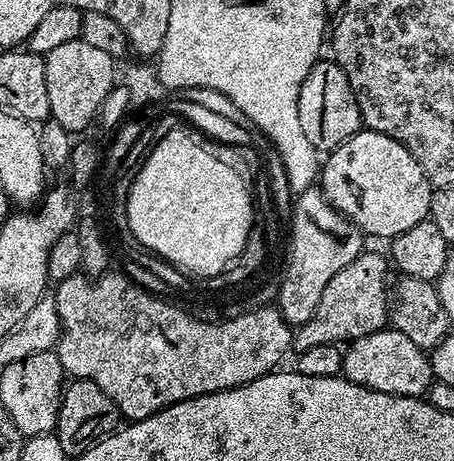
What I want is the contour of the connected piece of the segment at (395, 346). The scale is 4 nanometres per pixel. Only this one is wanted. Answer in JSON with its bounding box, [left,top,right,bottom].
[343,328,434,398]

